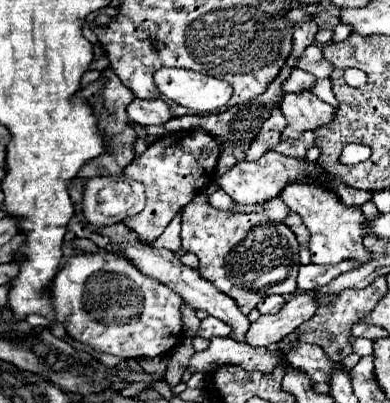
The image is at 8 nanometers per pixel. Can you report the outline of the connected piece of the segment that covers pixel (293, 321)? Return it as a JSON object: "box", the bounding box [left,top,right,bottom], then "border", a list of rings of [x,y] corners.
{"box":[247,291,317,347],"border":[[[297,291],[275,315],[261,315],[251,323],[247,331],[247,343],[253,347],[269,347],[271,343],[283,339],[287,333],[295,331],[317,311],[317,299],[313,293]]]}

